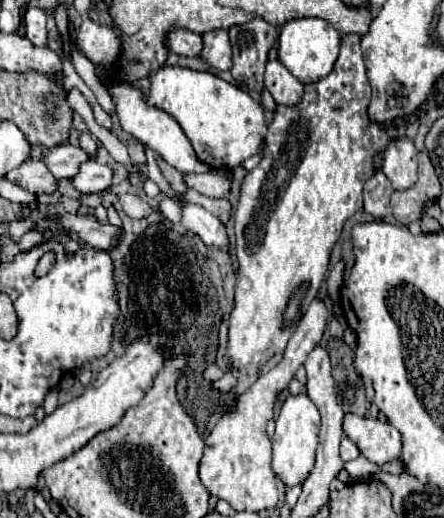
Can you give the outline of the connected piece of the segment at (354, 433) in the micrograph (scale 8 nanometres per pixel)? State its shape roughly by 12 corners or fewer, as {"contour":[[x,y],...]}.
{"contour":[[344,414],[342,430],[382,466],[400,460],[402,436],[378,418]]}

